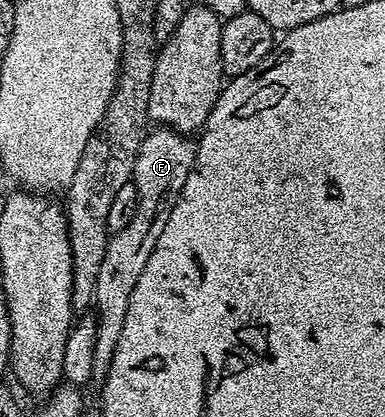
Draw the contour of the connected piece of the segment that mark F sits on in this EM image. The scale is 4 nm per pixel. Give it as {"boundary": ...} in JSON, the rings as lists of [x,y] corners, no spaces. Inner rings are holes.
{"boundary":[[[162,126],[149,130],[138,149],[131,182],[131,186],[136,187],[134,190],[136,211],[128,227],[109,238],[102,269],[98,269],[98,285],[94,300],[98,337],[94,341],[93,380],[103,380],[108,374],[114,349],[118,349],[118,337],[122,337],[122,329],[126,325],[130,293],[134,293],[134,285],[138,285],[138,277],[142,277],[142,269],[146,269],[146,261],[150,261],[150,253],[154,253],[154,245],[158,245],[162,229],[166,229],[170,209],[174,209],[182,193],[182,185],[186,185],[186,177],[194,165],[195,156],[196,143],[191,138],[173,131],[170,127]]]}

